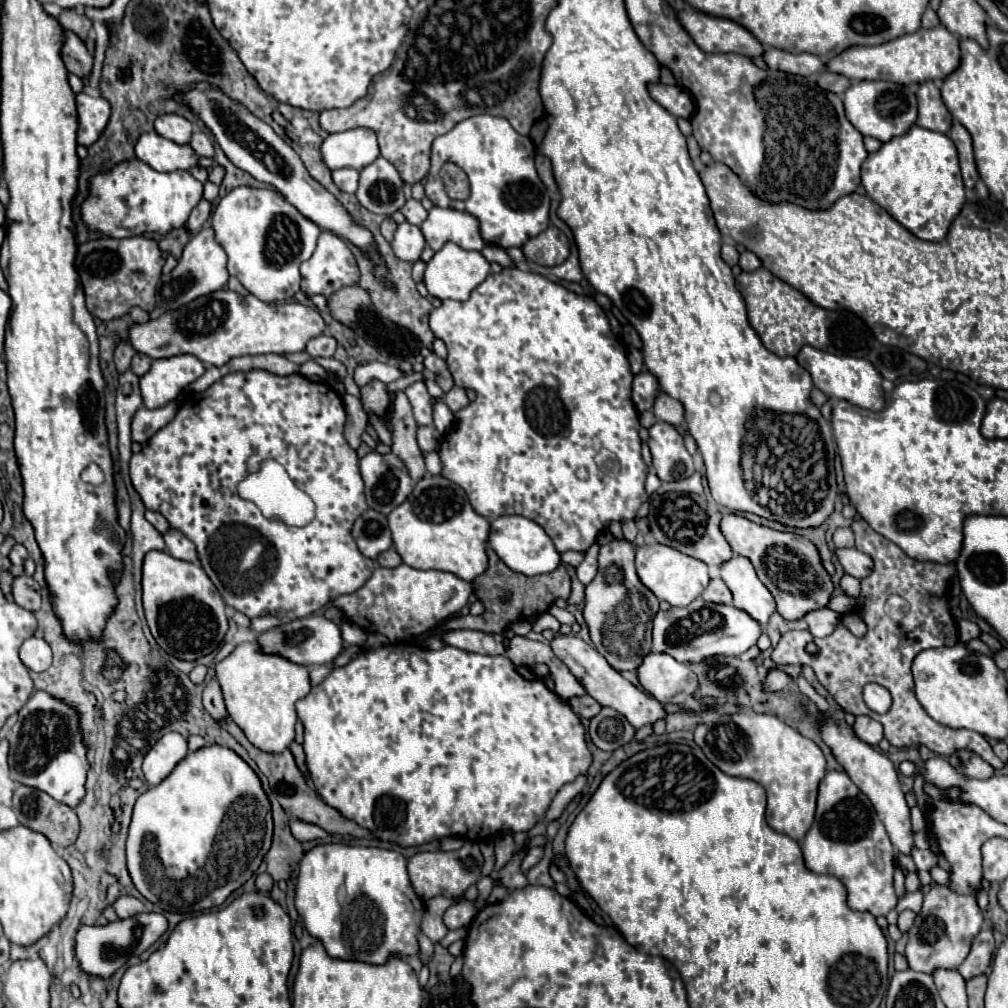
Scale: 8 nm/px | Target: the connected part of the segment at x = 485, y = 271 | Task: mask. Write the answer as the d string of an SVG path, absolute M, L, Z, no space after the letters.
M447 242L439 252L435 252L431 262L427 262L425 286L433 298L439 298L439 300L451 298L451 300L463 302L469 298L471 290L479 286L487 276L489 276L489 262L481 256L481 252L469 252L459 248L457 244Z

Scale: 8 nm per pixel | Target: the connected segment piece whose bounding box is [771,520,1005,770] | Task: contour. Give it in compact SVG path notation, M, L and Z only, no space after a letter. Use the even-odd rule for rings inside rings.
M855 520L851 528L855 532L855 548L873 558L873 570L861 580L861 594L857 596L855 608L855 614L859 614L867 626L865 638L855 638L843 622L839 622L825 638L813 638L809 630L791 630L781 636L779 644L773 648L771 660L781 668L789 664L813 668L817 680L847 714L865 714L881 722L885 738L891 746L907 748L923 744L941 756L951 756L951 752L957 750L971 750L987 760L987 764L991 764L995 770L1001 770L1005 762L993 754L985 736L973 730L953 730L935 722L915 698L915 684L911 676L913 658L921 650L955 646L959 642L957 622L951 616L947 598L949 580L955 576L955 564L913 560L899 546L877 534L865 520ZM807 642L815 642L821 648L821 654L809 656L805 652ZM869 682L881 684L889 690L893 698L889 712L875 714L865 706L861 692Z

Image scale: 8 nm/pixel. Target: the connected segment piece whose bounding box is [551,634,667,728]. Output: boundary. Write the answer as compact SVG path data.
M557 634L553 640L551 640L551 648L555 652L555 656L569 668L569 672L583 684L585 692L595 698L601 706L609 706L617 712L621 712L635 728L641 728L645 724L655 724L659 718L665 718L665 710L663 710L663 704L657 702L655 698L647 696L645 692L641 692L639 688L635 688L631 682L627 682L619 672L615 672L607 660L587 642L583 642L581 638L577 636L563 636L563 634Z

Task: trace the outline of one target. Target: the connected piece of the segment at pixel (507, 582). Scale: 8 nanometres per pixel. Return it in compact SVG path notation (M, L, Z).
M487 548L485 552L489 556L489 566L487 566L487 570L481 576L477 576L473 580L473 592L485 604L485 614L481 614L481 616L455 616L455 618L449 618L441 626L437 626L433 630L433 634L445 634L449 630L463 630L463 628L471 628L471 630L479 630L479 632L487 632L487 634L501 634L503 630L509 628L511 622L531 620L531 618L541 616L553 604L555 598L563 598L563 600L569 598L571 580L569 580L569 574L567 574L563 564L557 566L549 574L541 574L541 576L531 576L529 578L529 576L523 576L523 574L517 574L517 572L509 570L497 558L497 554L491 548Z

